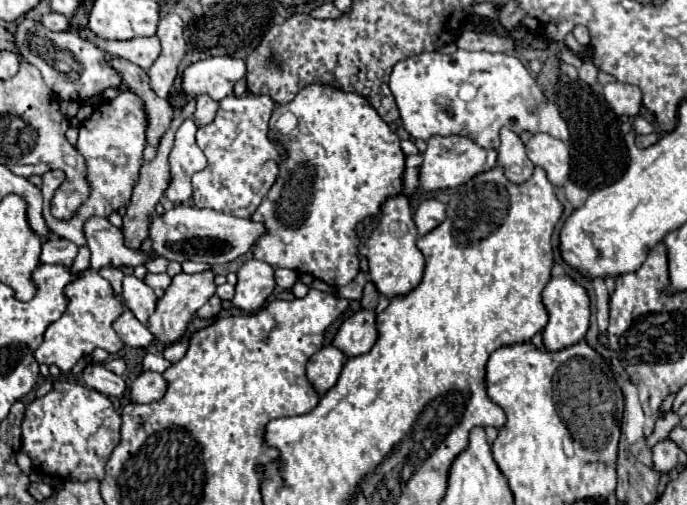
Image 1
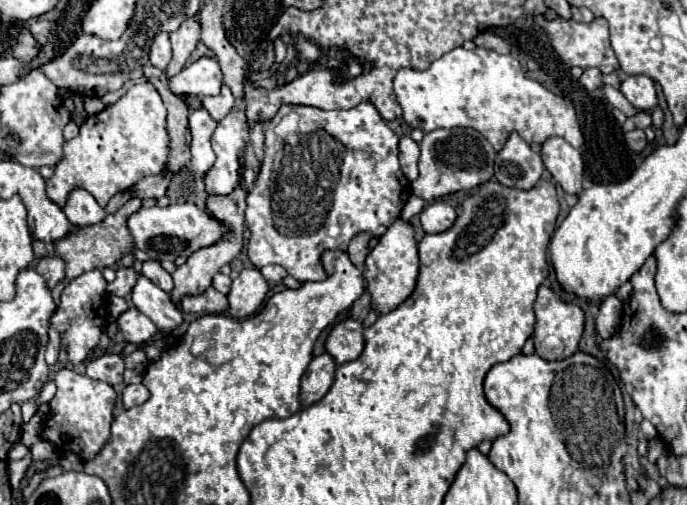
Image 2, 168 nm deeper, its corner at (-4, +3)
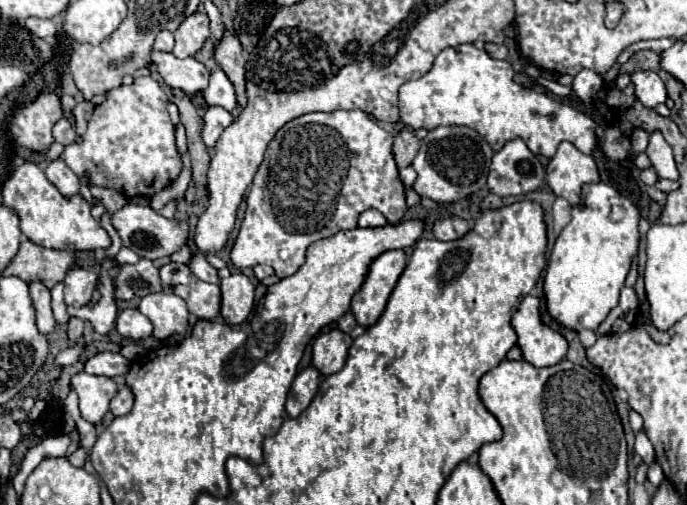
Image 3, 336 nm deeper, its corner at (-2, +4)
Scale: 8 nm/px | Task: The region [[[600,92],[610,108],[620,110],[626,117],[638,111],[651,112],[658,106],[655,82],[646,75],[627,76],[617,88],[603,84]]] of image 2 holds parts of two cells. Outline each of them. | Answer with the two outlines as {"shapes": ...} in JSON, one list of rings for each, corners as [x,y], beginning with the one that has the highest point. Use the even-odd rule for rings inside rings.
{"shapes":[[[[646,75],[627,76],[617,89],[638,111],[651,112],[658,106],[655,82]]],[[[603,84],[601,86],[601,97],[605,98],[610,108],[616,108],[623,112],[626,117],[635,116],[638,110],[624,97],[623,93],[616,87]]]]}

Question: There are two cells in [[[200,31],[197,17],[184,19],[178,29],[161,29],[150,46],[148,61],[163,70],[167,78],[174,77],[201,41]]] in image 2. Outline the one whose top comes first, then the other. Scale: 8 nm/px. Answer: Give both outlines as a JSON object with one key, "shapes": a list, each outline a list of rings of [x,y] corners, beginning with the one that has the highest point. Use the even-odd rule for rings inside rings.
{"shapes":[[[[187,18],[182,21],[178,29],[170,29],[169,41],[173,51],[172,60],[163,72],[167,78],[174,77],[186,66],[190,54],[197,47],[200,39],[200,23],[195,18]]],[[[161,29],[150,46],[148,61],[154,67],[165,70],[170,60],[172,60],[172,54],[169,31]]]]}

